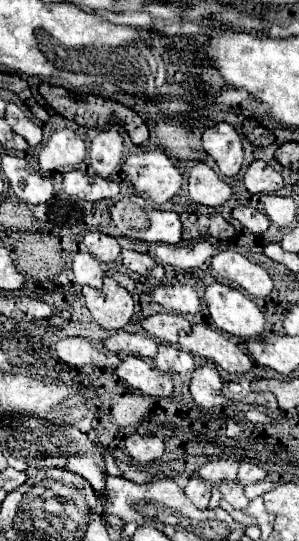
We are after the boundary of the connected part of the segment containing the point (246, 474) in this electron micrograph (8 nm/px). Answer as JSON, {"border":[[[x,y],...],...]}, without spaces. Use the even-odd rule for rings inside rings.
{"border":[[[244,462],[244,464],[239,467],[237,478],[240,478],[244,484],[250,484],[264,480],[266,474],[268,474],[268,472],[262,470],[260,466],[256,466],[256,464],[246,464],[246,462]]]}

